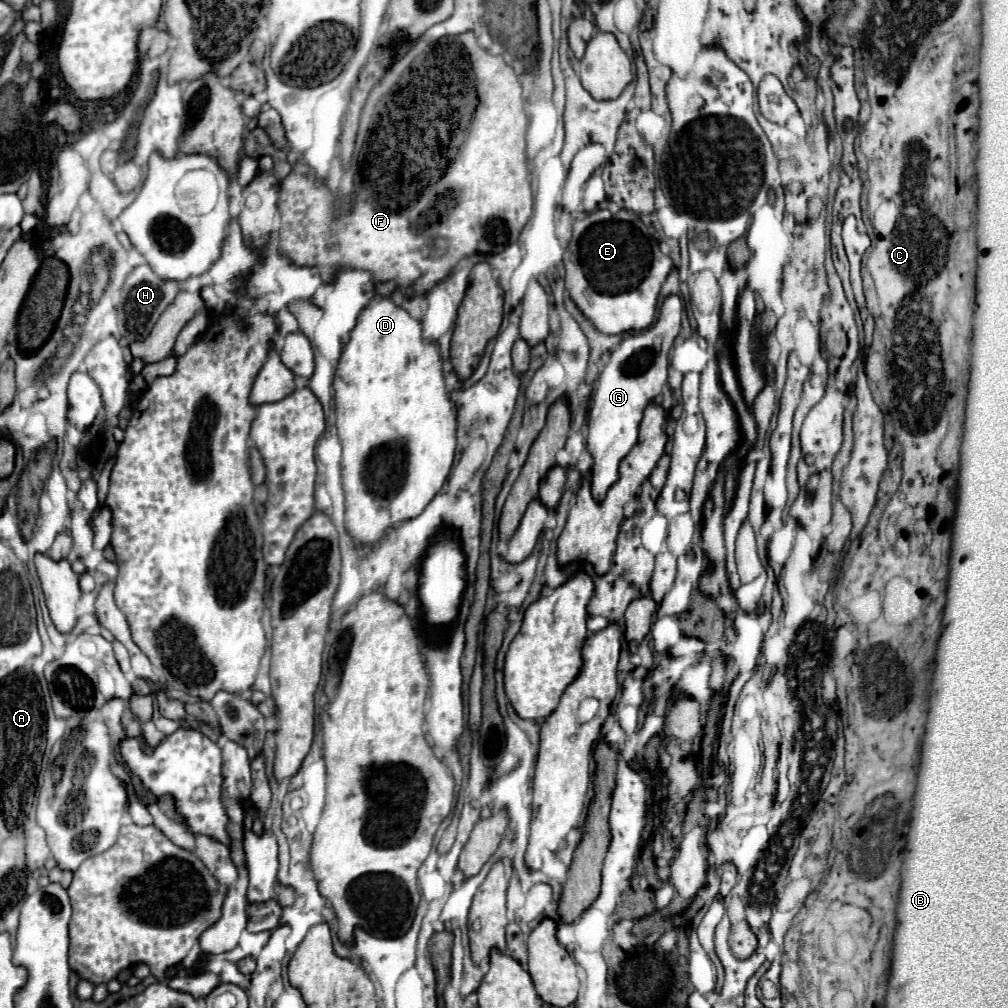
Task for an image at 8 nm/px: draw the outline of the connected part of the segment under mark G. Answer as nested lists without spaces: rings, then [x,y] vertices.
[[[668,296],[660,308],[658,320],[642,332],[628,334],[610,354],[608,364],[598,376],[596,392],[588,414],[588,452],[594,458],[590,486],[596,502],[602,502],[608,488],[618,480],[618,466],[638,442],[638,426],[644,408],[654,402],[668,380],[668,352],[680,332],[682,302]]]

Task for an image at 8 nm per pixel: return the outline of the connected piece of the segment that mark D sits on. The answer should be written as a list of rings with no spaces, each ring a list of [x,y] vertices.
[[[376,294],[362,308],[350,340],[344,344],[332,386],[336,430],[342,444],[346,528],[354,542],[374,544],[396,522],[416,518],[444,486],[456,454],[458,408],[444,384],[438,344],[424,340],[422,322],[394,304],[390,294]]]

